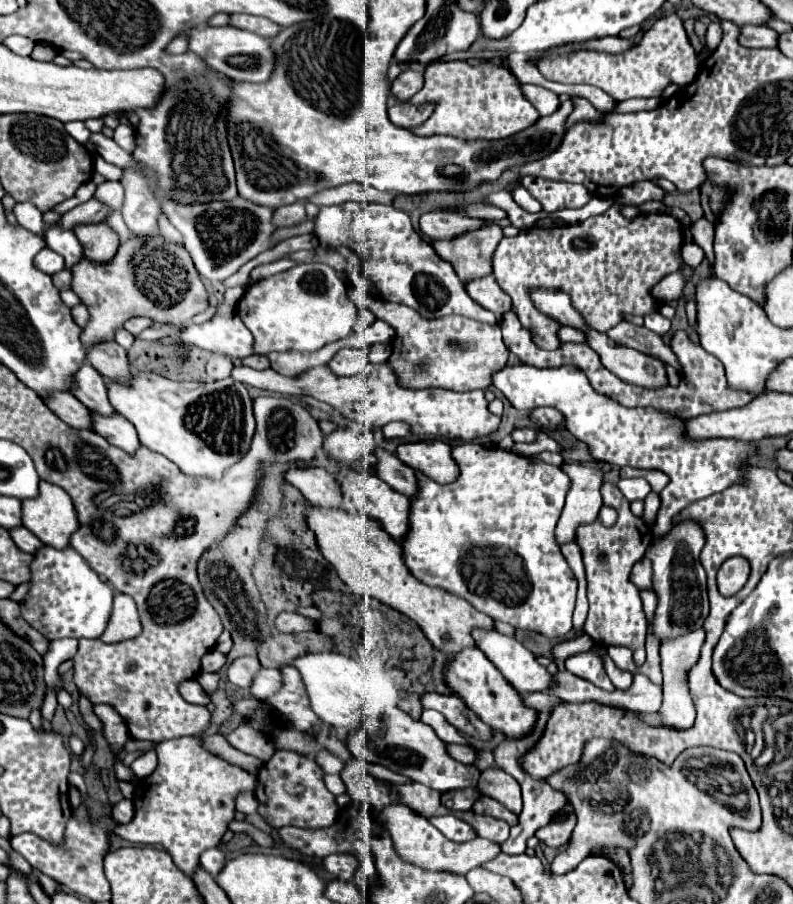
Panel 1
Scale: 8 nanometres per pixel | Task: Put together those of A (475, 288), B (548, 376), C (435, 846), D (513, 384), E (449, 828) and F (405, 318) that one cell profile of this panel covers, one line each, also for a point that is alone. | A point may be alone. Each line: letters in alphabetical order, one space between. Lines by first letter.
A
B D
C
E
F

